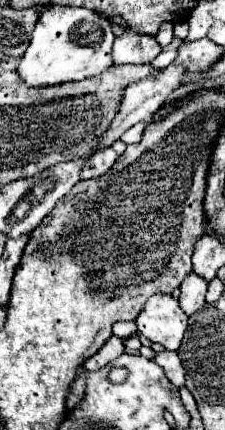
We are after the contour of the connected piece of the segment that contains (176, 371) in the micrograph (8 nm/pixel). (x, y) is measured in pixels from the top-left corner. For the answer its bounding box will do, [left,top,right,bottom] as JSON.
[155,351,185,387]

